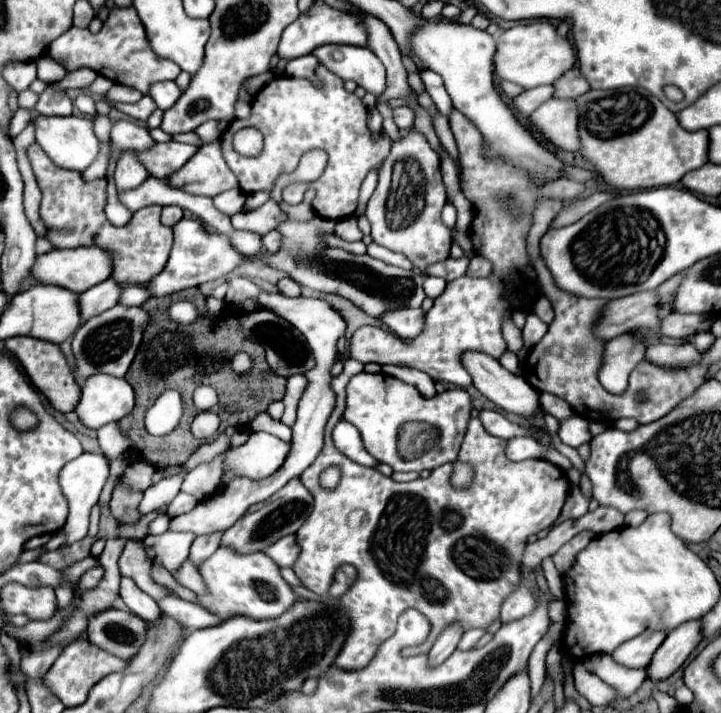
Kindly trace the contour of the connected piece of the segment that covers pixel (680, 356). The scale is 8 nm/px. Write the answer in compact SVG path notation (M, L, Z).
M685 342L679 346L657 343L647 348L645 356L645 360L665 368L683 368L699 360L699 352L693 342Z

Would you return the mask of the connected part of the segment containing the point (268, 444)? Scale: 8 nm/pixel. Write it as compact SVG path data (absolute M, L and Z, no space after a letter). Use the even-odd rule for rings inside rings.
M253 432L243 446L231 448L225 458L225 468L239 478L267 478L281 468L291 450L289 442L267 432Z

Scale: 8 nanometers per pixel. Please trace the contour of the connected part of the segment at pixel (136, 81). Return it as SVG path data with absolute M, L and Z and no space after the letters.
M113 8L109 12L107 22L103 24L99 34L91 34L83 28L69 28L63 36L59 36L55 42L51 42L51 52L47 52L53 60L67 66L67 70L77 70L81 66L87 66L95 70L97 74L111 78L113 82L131 86L141 90L143 94L149 92L149 86L153 82L161 80L175 80L179 74L179 66L167 58L155 56L145 28L135 12L135 8Z

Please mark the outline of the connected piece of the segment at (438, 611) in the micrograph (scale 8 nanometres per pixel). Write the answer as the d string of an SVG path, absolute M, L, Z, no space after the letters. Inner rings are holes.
M345 360L343 372L333 380L333 390L337 394L337 406L327 422L325 432L325 446L323 452L317 456L317 462L313 462L303 474L301 482L315 498L315 508L309 516L309 520L295 532L297 544L301 548L299 560L295 560L295 572L299 582L312 592L325 594L333 580L335 570L343 564L351 564L357 568L359 576L351 590L341 596L339 604L343 610L347 610L351 620L351 634L347 636L345 646L341 648L335 664L339 668L355 670L365 668L371 662L371 656L379 650L379 644L395 634L397 618L409 610L415 608L421 614L425 614L431 622L431 634L425 644L415 648L401 650L401 656L417 656L427 654L431 646L435 644L439 632L451 624L463 624L463 630L471 628L487 628L495 620L499 620L501 604L503 600L513 594L519 588L521 582L521 560L527 546L527 538L531 534L539 534L541 530L549 528L569 494L569 480L561 468L557 468L551 462L545 460L525 460L525 462L511 462L505 456L507 440L495 438L489 432L485 432L479 418L471 418L467 424L465 440L459 450L459 460L469 462L475 468L473 484L467 490L453 490L449 484L449 476L453 466L443 464L431 472L429 478L417 478L413 482L399 484L391 480L389 476L379 474L373 468L355 464L347 456L343 456L331 440L331 432L335 424L343 418L345 410L345 386L351 380L351 376L359 374L363 370L363 364L359 360ZM327 466L341 466L341 482L335 490L327 492L319 486L319 474ZM421 502L427 508L427 516L431 520L429 532L425 536L425 546L421 548L421 556L415 556L415 516L421 516Z

